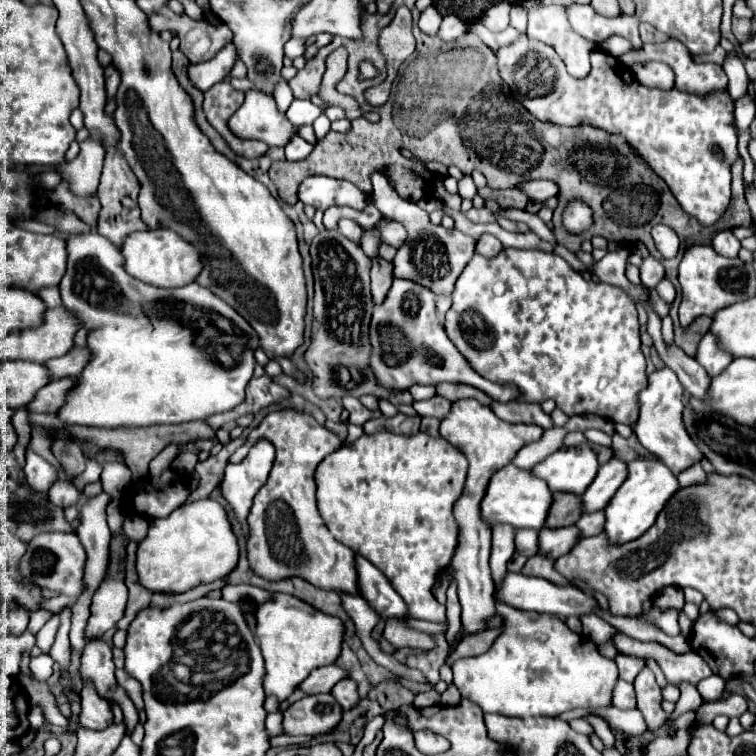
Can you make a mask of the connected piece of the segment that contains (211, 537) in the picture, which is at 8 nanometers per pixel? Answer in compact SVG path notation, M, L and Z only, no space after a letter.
M216 500L186 502L168 518L150 522L150 530L136 552L136 570L140 584L152 592L188 592L200 584L214 582L230 574L238 564L240 548L232 532L226 510Z

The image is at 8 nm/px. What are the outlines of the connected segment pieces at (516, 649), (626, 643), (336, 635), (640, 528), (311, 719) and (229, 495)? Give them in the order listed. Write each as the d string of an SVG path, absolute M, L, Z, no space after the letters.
M496 602L498 614L504 616L504 634L498 636L492 648L474 658L462 658L454 662L454 684L458 686L462 698L476 702L484 712L496 712L504 716L558 716L572 708L602 708L612 704L612 688L618 680L618 668L614 660L598 654L592 640L574 634L568 626L550 614L520 612L502 602Z
M614 634L612 644L618 648L620 654L630 654L636 658L654 658L662 668L668 684L674 684L674 686L682 682L690 682L696 686L700 680L710 676L710 666L696 652L674 654L662 644L640 642L626 634Z
M274 594L274 600L258 606L254 634L266 660L264 690L268 696L274 694L278 700L286 700L314 668L336 662L340 656L344 626L340 618L326 616L294 596Z
M634 460L628 464L628 478L606 506L606 534L612 544L640 538L654 522L664 504L680 488L676 476L660 460Z
M332 694L304 696L284 712L286 734L324 734L338 726L342 720L342 706Z
M262 438L252 446L252 450L242 462L228 464L224 470L222 494L234 508L244 532L248 532L246 516L250 512L252 498L266 482L268 472L274 464L274 456L276 456L274 446L266 438Z

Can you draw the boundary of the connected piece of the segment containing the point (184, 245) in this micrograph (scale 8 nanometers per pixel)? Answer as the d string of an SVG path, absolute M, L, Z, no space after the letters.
M144 230L134 232L126 238L122 246L122 256L126 260L126 270L142 280L144 284L154 284L158 288L180 288L182 284L190 284L202 272L200 252L174 230Z

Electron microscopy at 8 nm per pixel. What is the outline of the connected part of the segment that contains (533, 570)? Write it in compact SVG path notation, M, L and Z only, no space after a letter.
M542 554L532 556L532 558L524 564L522 574L538 576L538 578L550 580L552 584L560 584L560 586L568 586L568 584L572 584L572 582L568 582L560 572L556 572L556 568L554 568L554 560L546 558L546 556L542 556Z

